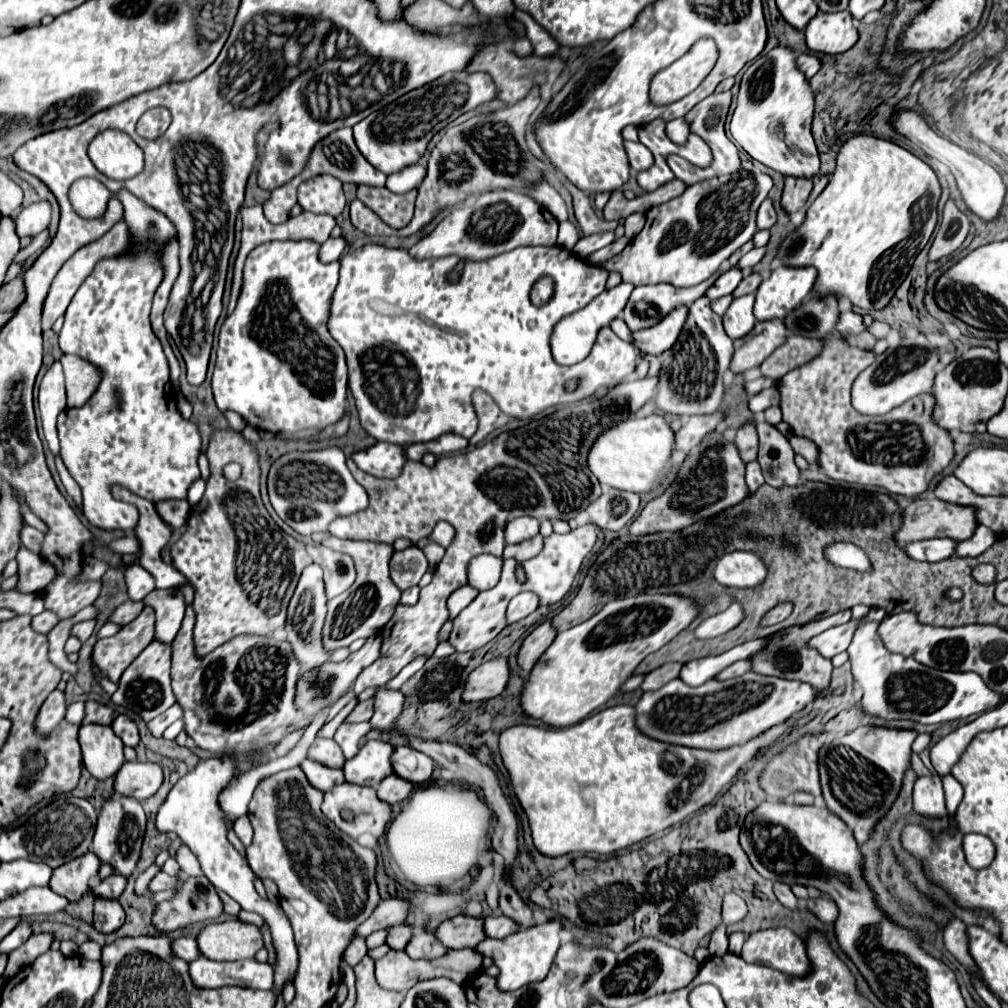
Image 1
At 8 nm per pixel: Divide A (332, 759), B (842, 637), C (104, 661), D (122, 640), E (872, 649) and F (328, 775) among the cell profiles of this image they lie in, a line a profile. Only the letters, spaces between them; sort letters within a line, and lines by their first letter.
A
B
C D
E
F

